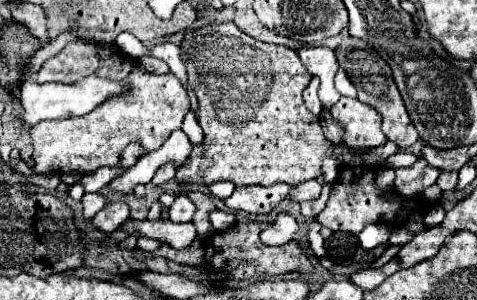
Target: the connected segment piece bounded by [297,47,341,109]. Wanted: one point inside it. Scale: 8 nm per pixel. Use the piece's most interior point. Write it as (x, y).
(320, 61)

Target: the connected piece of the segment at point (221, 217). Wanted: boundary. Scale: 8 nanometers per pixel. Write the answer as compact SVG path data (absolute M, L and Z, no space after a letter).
M215 210L209 214L209 220L216 230L222 231L233 225L236 218L231 213L227 214L223 211Z

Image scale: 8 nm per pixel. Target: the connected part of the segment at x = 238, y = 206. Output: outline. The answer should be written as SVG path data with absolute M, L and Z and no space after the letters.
M243 185L243 187L235 187L233 195L227 197L223 203L229 209L235 211L245 211L251 215L267 215L271 213L289 193L289 185Z

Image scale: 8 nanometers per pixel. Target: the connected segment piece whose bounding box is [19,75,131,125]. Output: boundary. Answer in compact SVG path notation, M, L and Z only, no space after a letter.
M85 77L79 83L35 83L35 81L23 81L19 87L19 103L23 107L23 121L27 125L35 125L43 119L67 119L67 117L81 117L91 113L95 107L99 107L103 101L117 97L121 93L127 93L131 89L131 85L127 83L117 83L117 81L109 81L109 79L101 79L101 77Z

